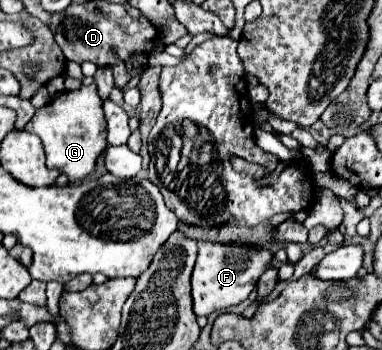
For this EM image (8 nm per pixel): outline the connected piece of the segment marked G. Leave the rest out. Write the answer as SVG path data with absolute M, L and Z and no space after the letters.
M82 85L76 91L64 91L44 109L36 111L36 115L26 125L26 131L32 131L42 139L50 169L58 169L60 173L68 175L70 183L84 179L88 173L94 171L96 159L108 147L106 119L96 85Z

